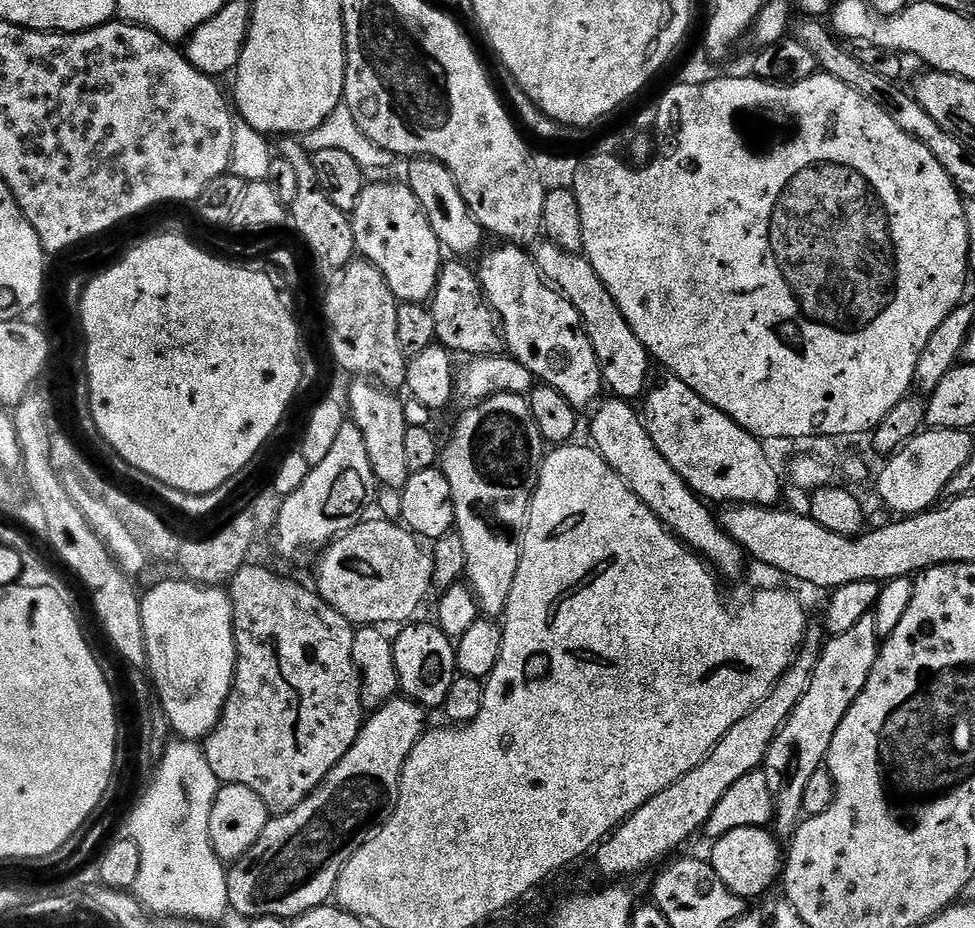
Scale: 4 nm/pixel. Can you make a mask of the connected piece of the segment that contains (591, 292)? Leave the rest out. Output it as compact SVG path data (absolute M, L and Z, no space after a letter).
M540 242L535 245L534 259L544 279L572 303L574 310L578 310L584 323L584 333L594 346L594 354L600 363L600 379L606 385L607 391L609 388L612 391L609 393L621 400L639 401L650 384L648 351L646 346L642 346L642 342L638 342L638 334L630 330L626 318L622 318L614 298L610 298L610 290L606 290L602 278L598 278L587 256L567 252L547 242Z

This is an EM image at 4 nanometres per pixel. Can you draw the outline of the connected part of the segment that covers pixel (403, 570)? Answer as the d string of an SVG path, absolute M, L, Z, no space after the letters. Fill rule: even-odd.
M383 518L375 519L365 519L323 549L324 557L321 558L320 569L316 572L314 588L331 608L337 608L353 625L400 626L415 617L412 615L419 610L428 591L433 591L432 557L425 549L424 552L420 549L421 541L407 527Z

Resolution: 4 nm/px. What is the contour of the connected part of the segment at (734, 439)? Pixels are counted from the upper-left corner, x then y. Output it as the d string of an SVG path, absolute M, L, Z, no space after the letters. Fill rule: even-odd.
M677 376L664 379L668 380L653 383L642 400L642 419L658 454L678 470L697 496L713 505L779 505L780 476L764 453L765 445Z

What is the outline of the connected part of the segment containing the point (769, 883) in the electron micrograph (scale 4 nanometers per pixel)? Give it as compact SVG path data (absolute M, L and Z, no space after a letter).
M764 826L730 830L730 834L726 834L711 845L712 870L731 892L743 896L745 901L752 902L755 896L770 891L775 884L777 887L778 881L781 879L782 848L780 852L779 843L781 844L781 841Z

